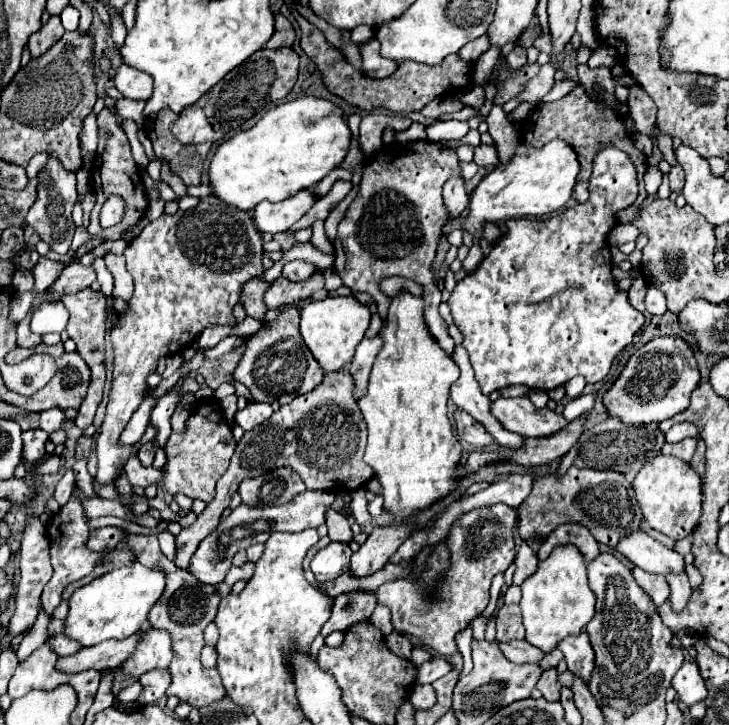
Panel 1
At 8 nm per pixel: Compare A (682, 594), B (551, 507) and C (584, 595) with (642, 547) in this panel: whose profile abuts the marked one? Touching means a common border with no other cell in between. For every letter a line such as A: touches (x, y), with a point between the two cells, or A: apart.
A: touches (674, 572)
B: touches (627, 535)
C: apart

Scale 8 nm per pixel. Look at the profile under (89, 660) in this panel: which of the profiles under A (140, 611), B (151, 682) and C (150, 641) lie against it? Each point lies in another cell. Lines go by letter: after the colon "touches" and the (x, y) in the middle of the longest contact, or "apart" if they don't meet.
A: touches (111, 639)
B: apart
C: touches (132, 652)

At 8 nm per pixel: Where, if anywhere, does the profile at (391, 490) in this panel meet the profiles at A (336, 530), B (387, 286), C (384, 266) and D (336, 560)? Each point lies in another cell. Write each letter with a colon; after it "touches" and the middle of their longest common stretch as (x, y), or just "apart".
A: apart
B: touches (408, 292)
C: touches (429, 331)
D: apart

